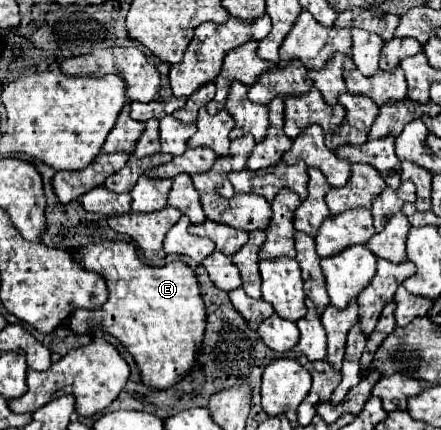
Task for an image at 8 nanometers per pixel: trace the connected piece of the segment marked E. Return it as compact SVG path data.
M100 241L82 247L76 255L80 263L106 279L110 297L96 311L76 309L70 317L70 327L76 333L86 333L98 325L102 331L116 337L134 357L140 369L142 383L156 391L170 389L194 367L196 353L204 339L206 305L194 271L184 261L174 261L164 267L142 263L136 249L122 241Z

